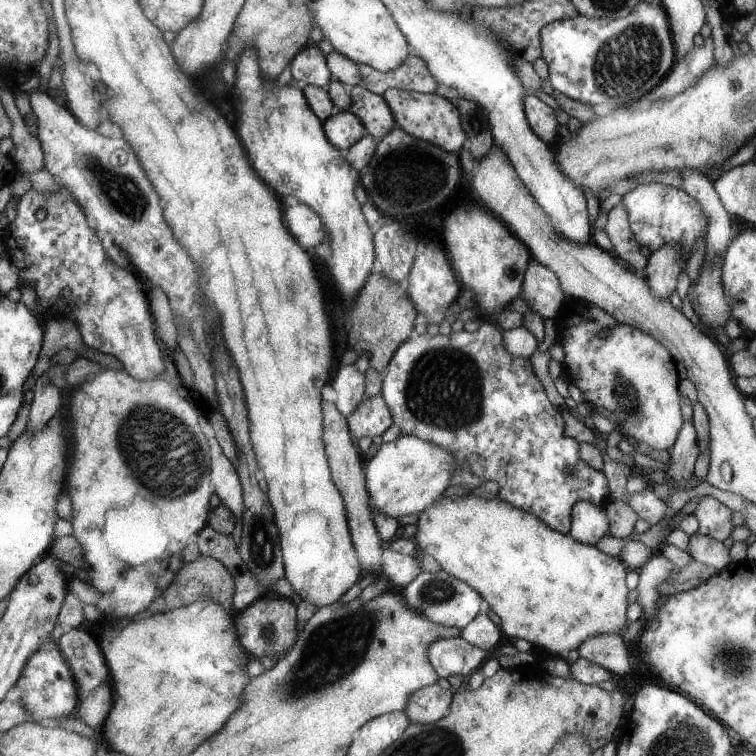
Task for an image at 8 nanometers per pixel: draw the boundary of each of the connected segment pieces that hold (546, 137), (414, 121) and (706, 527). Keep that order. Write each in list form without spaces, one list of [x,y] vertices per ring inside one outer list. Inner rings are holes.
[[[527,95],[526,100],[527,120],[531,128],[549,146],[556,144],[556,130],[558,130],[558,120],[554,116],[554,110],[546,106],[542,100],[538,100],[536,95]]]
[[[391,89],[381,94],[388,104],[392,104],[392,112],[396,112],[395,124],[404,132],[430,144],[437,145],[448,152],[457,152],[462,148],[466,134],[460,126],[460,114],[458,108],[448,102],[446,98],[434,93],[417,93],[414,91],[403,91]]]
[[[710,495],[703,497],[693,513],[699,522],[697,532],[723,542],[734,528],[732,513],[727,506],[714,497]]]

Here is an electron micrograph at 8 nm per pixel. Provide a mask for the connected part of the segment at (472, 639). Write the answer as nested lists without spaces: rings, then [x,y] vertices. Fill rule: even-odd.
[[[485,612],[478,613],[470,624],[461,628],[461,632],[461,637],[466,642],[488,652],[495,652],[504,635],[499,626],[492,621],[492,617]]]

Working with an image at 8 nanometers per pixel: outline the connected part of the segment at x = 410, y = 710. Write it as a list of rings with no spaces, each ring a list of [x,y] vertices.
[[[439,683],[419,688],[410,698],[410,703],[404,707],[404,712],[411,719],[412,723],[432,724],[442,717],[445,717],[450,710],[453,699],[453,689],[443,688]]]

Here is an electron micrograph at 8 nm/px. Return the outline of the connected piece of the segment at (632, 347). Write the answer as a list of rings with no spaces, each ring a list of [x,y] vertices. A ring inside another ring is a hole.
[[[586,299],[565,300],[554,322],[560,326],[556,342],[565,354],[561,372],[569,384],[582,391],[585,402],[614,412],[621,421],[617,430],[627,439],[646,442],[656,450],[670,450],[683,428],[678,372],[670,350],[656,337],[620,324],[611,313]],[[573,314],[584,316],[582,322],[562,326]]]

